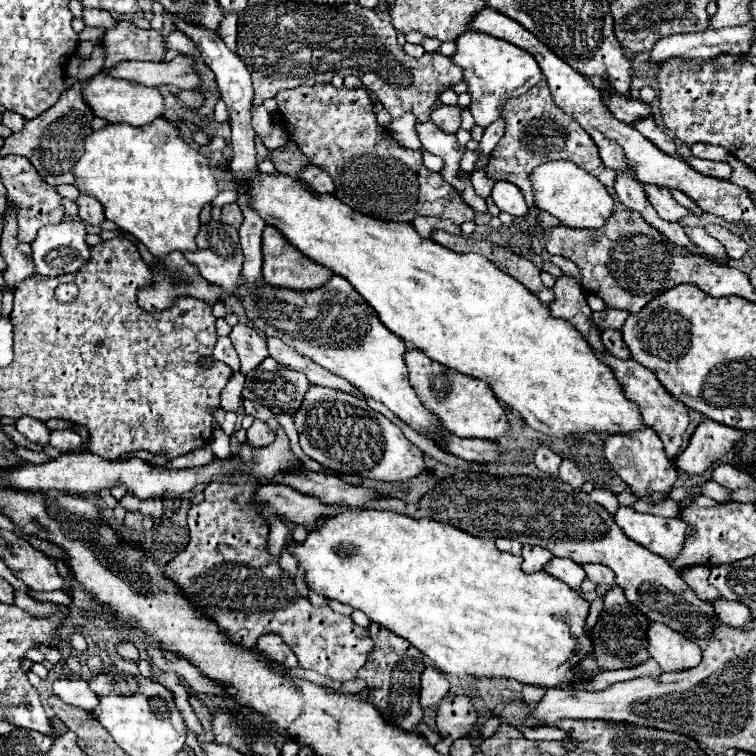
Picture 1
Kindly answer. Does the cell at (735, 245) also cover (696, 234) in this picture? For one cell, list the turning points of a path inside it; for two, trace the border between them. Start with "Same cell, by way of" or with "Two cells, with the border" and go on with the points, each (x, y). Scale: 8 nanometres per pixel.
Two cells, with the border (706, 228), (707, 234), (711, 235), (713, 238), (716, 238), (721, 244), (723, 244), (725, 250), (727, 251), (727, 254), (732, 259)

